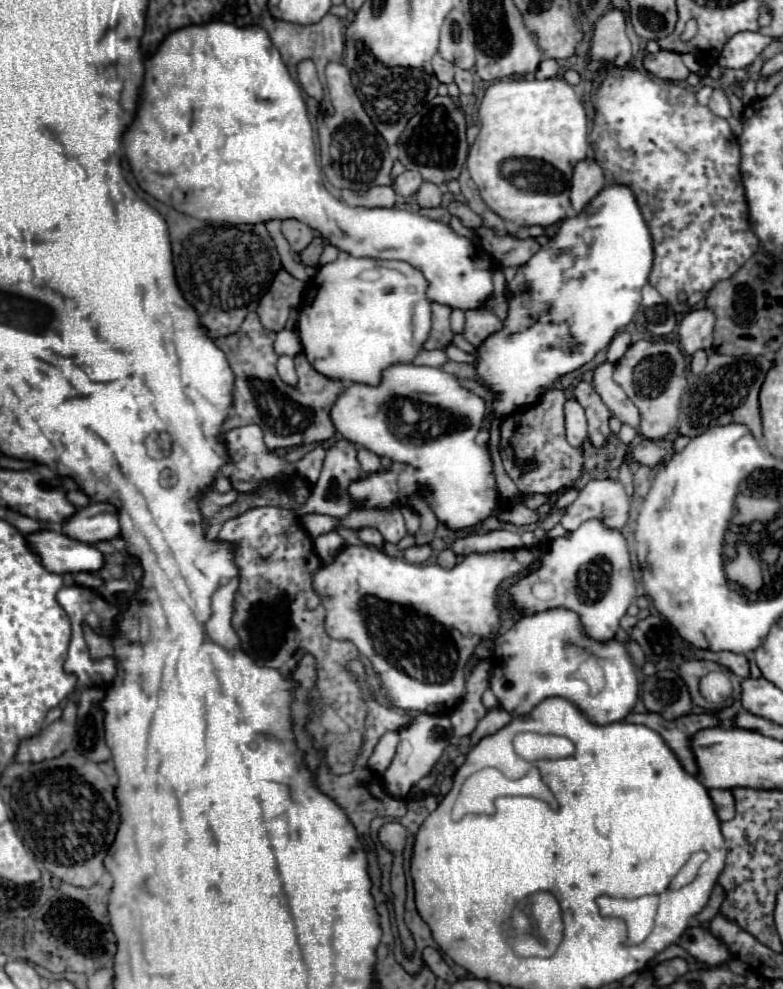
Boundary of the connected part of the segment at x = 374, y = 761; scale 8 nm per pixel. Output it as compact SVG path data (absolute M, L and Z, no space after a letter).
M388 731L380 737L380 741L376 743L374 747L374 753L370 755L368 759L368 765L370 769L374 769L376 773L384 773L394 757L394 751L396 751L396 745L398 745L398 731Z

